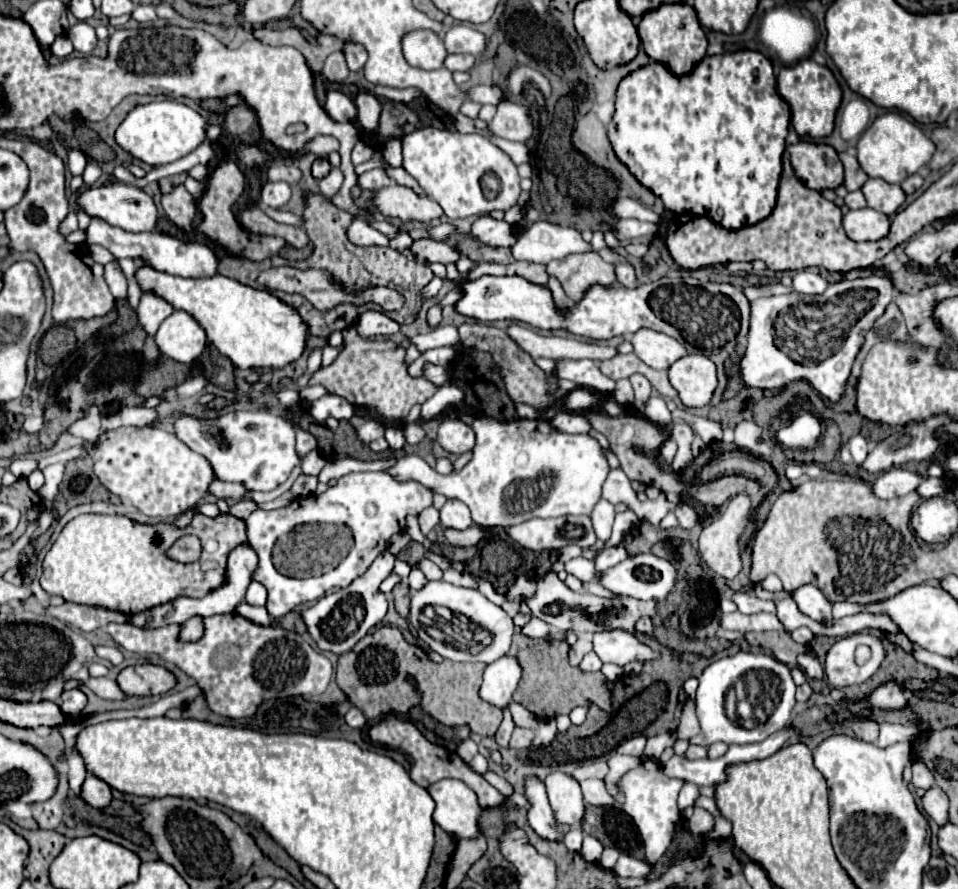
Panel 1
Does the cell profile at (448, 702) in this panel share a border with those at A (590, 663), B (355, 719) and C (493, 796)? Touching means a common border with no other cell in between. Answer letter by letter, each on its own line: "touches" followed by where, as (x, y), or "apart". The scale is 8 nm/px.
A: apart
B: touches (361, 713)
C: touches (388, 713)

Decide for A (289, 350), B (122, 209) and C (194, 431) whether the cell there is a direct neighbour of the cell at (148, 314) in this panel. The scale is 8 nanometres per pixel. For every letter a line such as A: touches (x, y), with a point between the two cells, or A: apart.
A: touches (160, 296)
B: apart
C: apart

